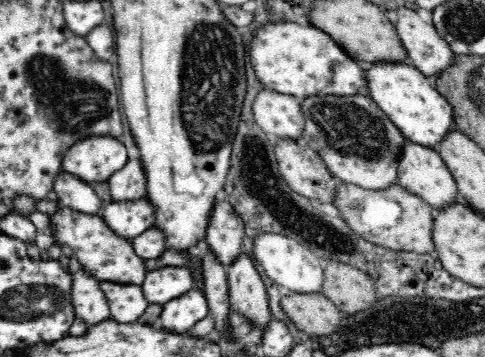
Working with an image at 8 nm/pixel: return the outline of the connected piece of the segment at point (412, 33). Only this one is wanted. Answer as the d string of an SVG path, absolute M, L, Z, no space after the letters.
M400 6L396 11L398 21L394 27L404 45L408 62L424 76L436 79L454 62L454 51L438 34L434 24L424 23L412 7Z

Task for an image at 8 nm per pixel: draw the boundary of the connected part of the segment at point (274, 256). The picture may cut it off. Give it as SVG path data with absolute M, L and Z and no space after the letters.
M260 232L254 242L254 256L274 283L300 294L322 293L324 262L292 238L275 232Z

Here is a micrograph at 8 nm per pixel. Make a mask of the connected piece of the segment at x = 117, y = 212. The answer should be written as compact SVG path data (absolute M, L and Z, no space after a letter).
M145 196L136 201L113 200L111 204L104 206L101 218L116 235L132 240L154 226L156 214Z

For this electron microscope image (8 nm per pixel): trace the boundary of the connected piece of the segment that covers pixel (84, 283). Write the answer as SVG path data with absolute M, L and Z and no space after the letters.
M82 267L73 274L72 305L75 317L86 322L88 327L111 318L111 310L104 291L100 289L100 281Z

